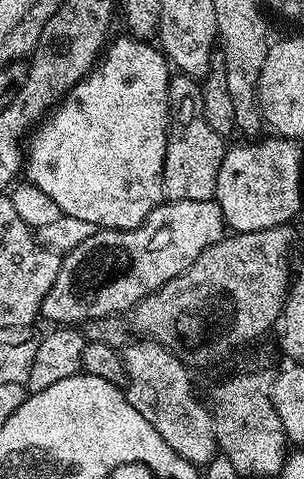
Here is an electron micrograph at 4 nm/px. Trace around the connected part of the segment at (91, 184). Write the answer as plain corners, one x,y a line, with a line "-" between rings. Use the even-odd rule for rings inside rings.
131,34
123,35
117,40
115,37
105,47
92,71
83,76
51,109
47,119
31,133
32,145
29,143
26,148
27,183
36,184
39,190
52,198
63,215
94,222
97,229
134,229
165,199
164,151
170,127
170,64
155,43
137,39
-
108,152
124,152
112,172
112,185
109,188

